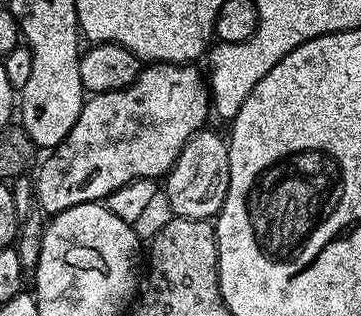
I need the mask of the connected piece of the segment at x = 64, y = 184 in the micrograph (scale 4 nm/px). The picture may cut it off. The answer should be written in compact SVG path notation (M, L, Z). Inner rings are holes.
M150 63L138 72L136 81L124 89L90 95L76 117L76 125L64 137L59 147L53 148L38 171L38 180L32 183L32 195L47 211L47 216L59 215L64 209L81 203L104 201L116 189L137 179L153 179L165 176L178 161L185 143L207 126L206 118L212 115L212 96L205 74L189 63Z

